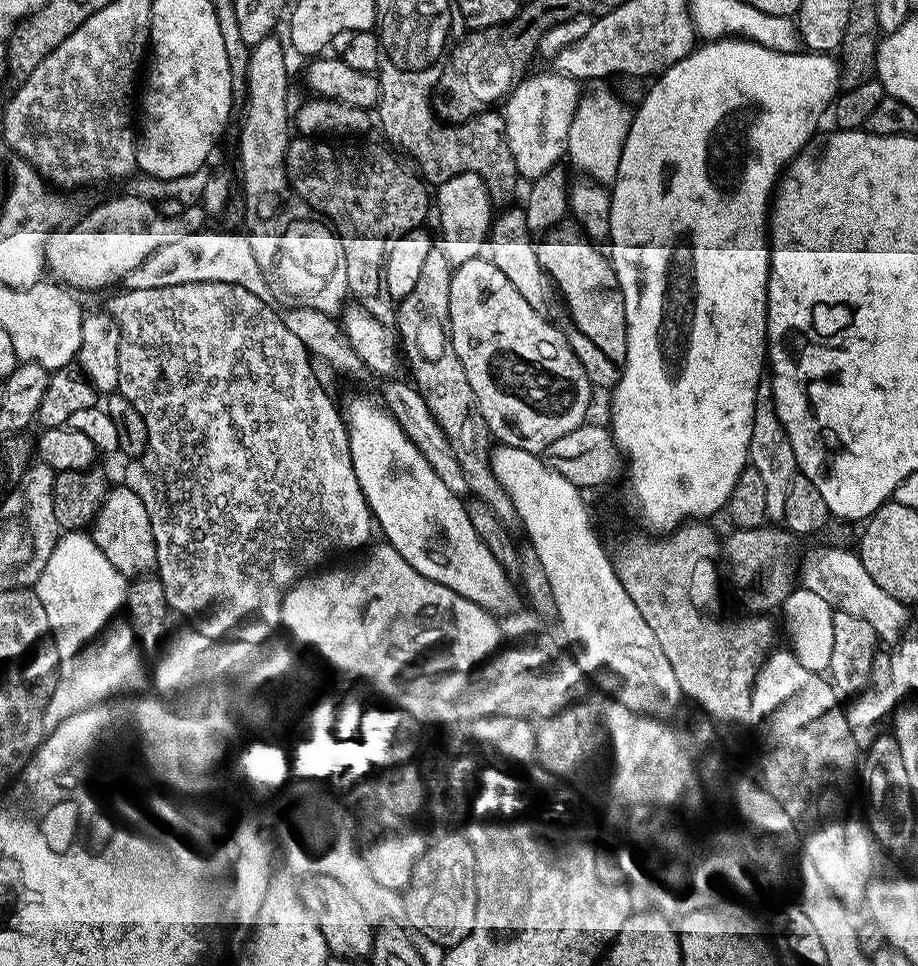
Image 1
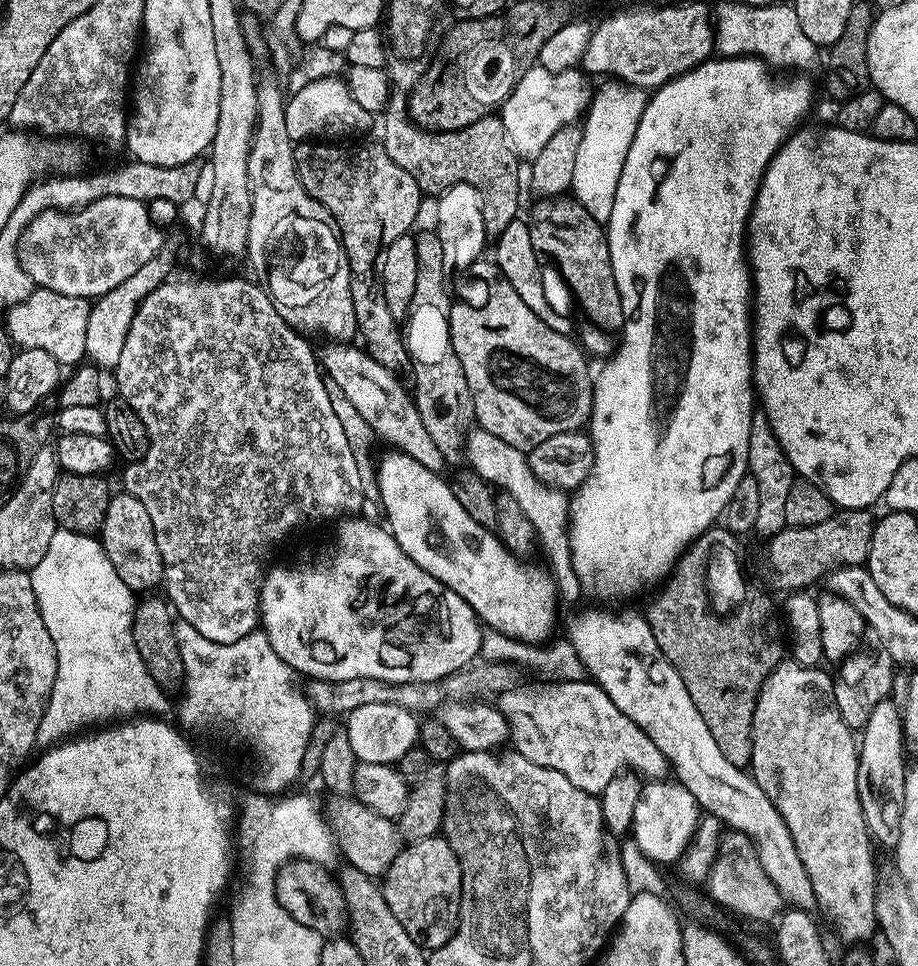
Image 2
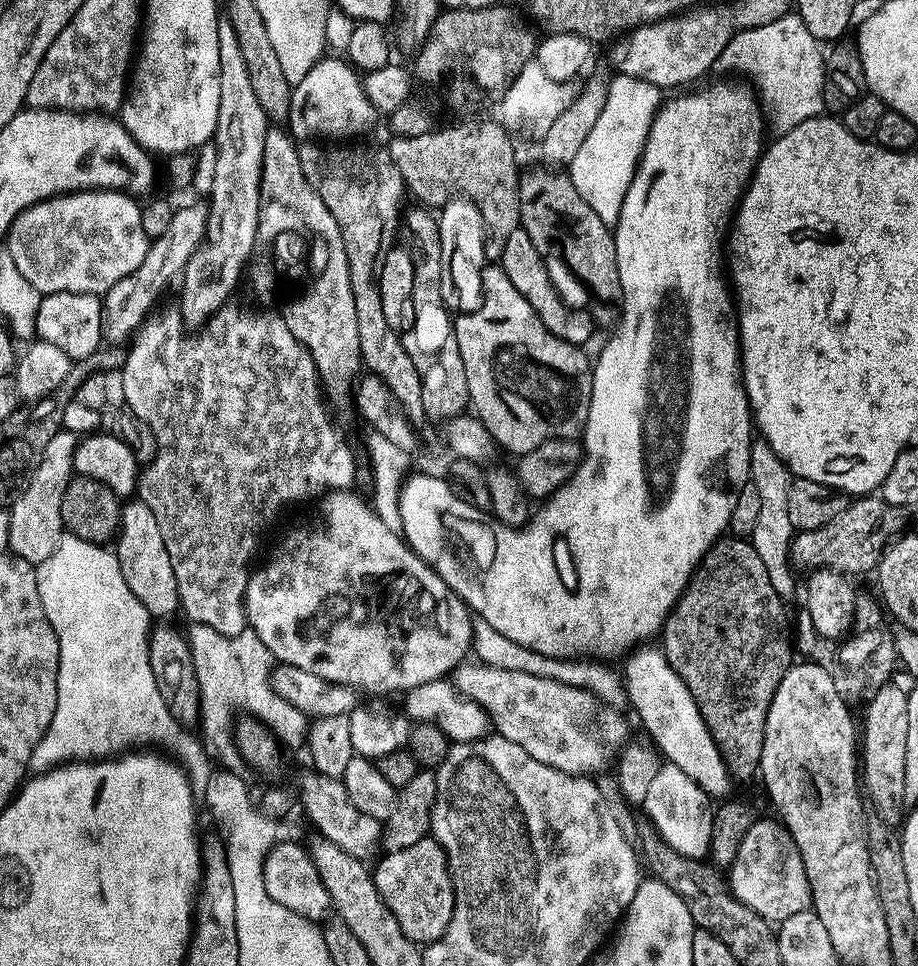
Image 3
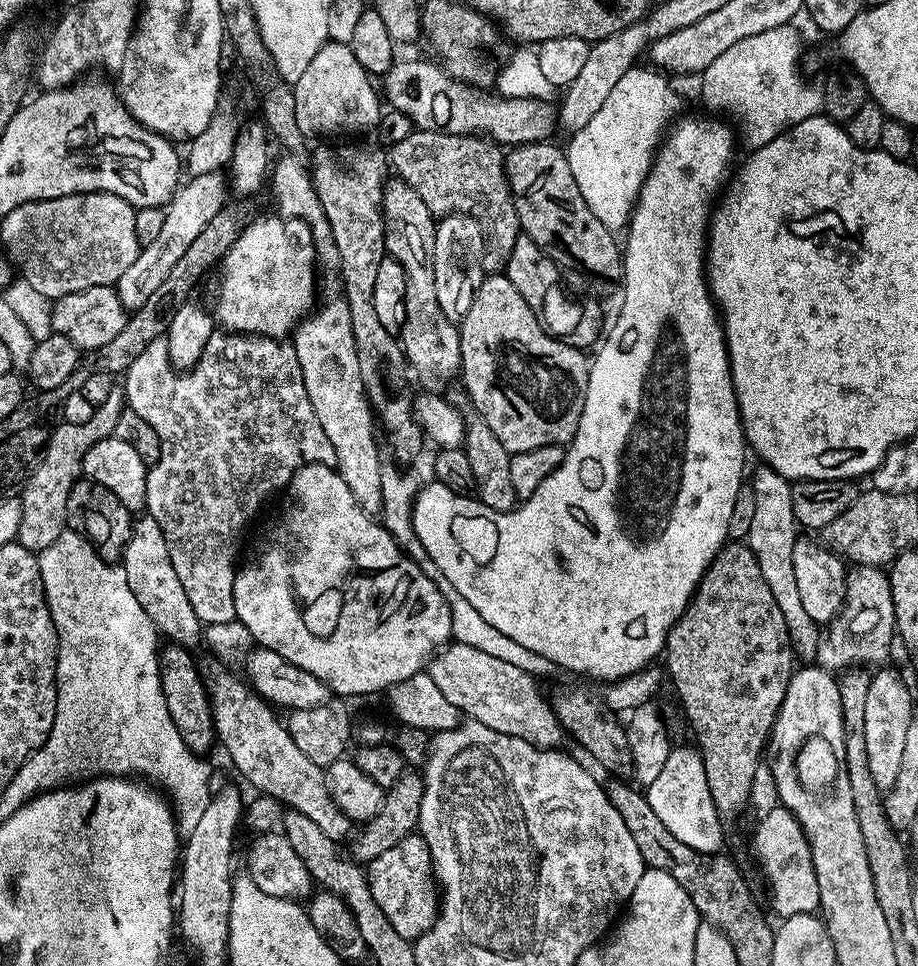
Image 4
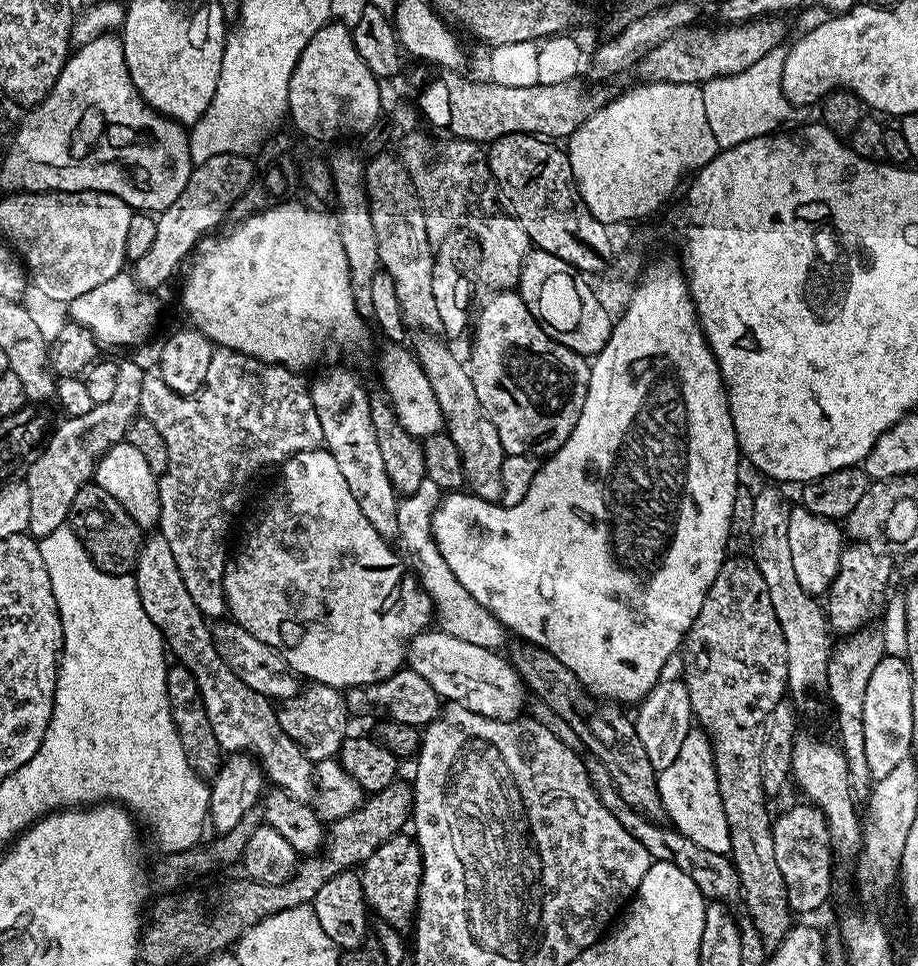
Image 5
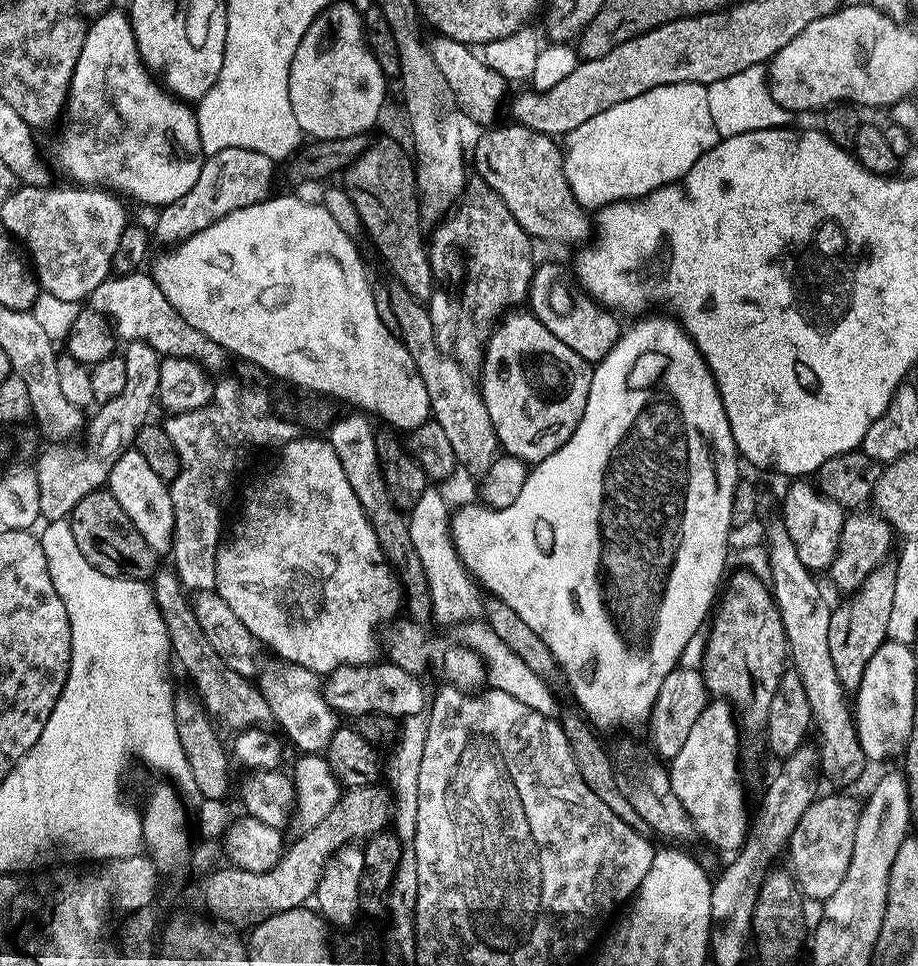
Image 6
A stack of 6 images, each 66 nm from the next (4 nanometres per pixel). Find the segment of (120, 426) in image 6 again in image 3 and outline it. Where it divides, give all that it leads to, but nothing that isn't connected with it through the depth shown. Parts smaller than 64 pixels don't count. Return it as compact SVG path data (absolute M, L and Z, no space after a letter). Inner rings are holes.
M61 430L50 438L38 466L32 472L32 479L27 488L12 501L8 512L10 534L8 535L8 552L11 555L30 562L33 566L41 564L50 554L54 554L56 544L65 531L62 522L62 498L64 491L74 475L72 455L78 443L75 432Z

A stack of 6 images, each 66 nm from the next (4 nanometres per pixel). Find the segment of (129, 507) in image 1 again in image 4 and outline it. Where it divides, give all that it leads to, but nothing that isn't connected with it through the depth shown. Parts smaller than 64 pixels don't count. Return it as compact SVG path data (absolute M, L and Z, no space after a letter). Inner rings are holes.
M141 515L133 523L132 537L122 557L122 567L126 582L130 582L130 590L134 590L134 598L138 598L138 606L146 610L157 633L161 637L168 636L164 638L189 650L196 650L199 644L201 646L200 619L198 614L194 614L194 606L190 606L190 598L186 598L186 589L174 571L174 562L170 562L166 534L162 534L162 526L158 526L152 516Z

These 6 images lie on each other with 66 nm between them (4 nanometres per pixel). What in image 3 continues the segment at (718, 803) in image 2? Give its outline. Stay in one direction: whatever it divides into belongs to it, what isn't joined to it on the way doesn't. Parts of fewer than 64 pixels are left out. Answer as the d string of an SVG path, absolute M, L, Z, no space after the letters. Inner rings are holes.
M652 646L637 647L627 657L629 660L625 662L624 670L622 669L624 688L627 692L627 703L630 705L631 710L633 708L636 711L637 718L644 723L644 728L648 731L649 738L653 740L649 741L667 763L678 766L678 770L690 774L690 778L694 778L696 785L708 797L716 798L716 796L726 795L731 790L732 784L734 785L734 778L728 773L728 767L724 765L724 759L720 757L720 751L714 742L714 738L710 738L710 730L690 694L690 690L686 690L686 682L682 682L682 678L678 678L678 674L668 664L668 660L664 657L663 651L659 647L648 647Z

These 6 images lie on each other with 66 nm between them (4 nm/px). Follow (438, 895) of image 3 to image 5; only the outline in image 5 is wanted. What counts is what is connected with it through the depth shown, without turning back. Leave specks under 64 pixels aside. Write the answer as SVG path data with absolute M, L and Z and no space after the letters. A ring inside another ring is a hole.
M399 834L382 842L362 865L359 873L360 885L364 891L364 902L381 921L393 926L403 926L413 919L416 903L420 897L422 878L422 854L411 835Z

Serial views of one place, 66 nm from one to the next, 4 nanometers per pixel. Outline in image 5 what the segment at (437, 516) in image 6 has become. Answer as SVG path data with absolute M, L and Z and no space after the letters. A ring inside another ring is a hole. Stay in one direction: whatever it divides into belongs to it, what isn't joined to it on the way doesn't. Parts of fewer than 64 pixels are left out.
M428 477L424 478L422 485L418 486L413 495L403 497L398 508L399 541L403 542L407 550L405 553L410 557L413 573L431 598L439 629L476 646L492 651L503 649L502 646L508 638L504 625L500 624L481 603L475 601L474 596L462 586L434 542L433 512L441 499L442 490ZM410 555L413 557L412 560Z

